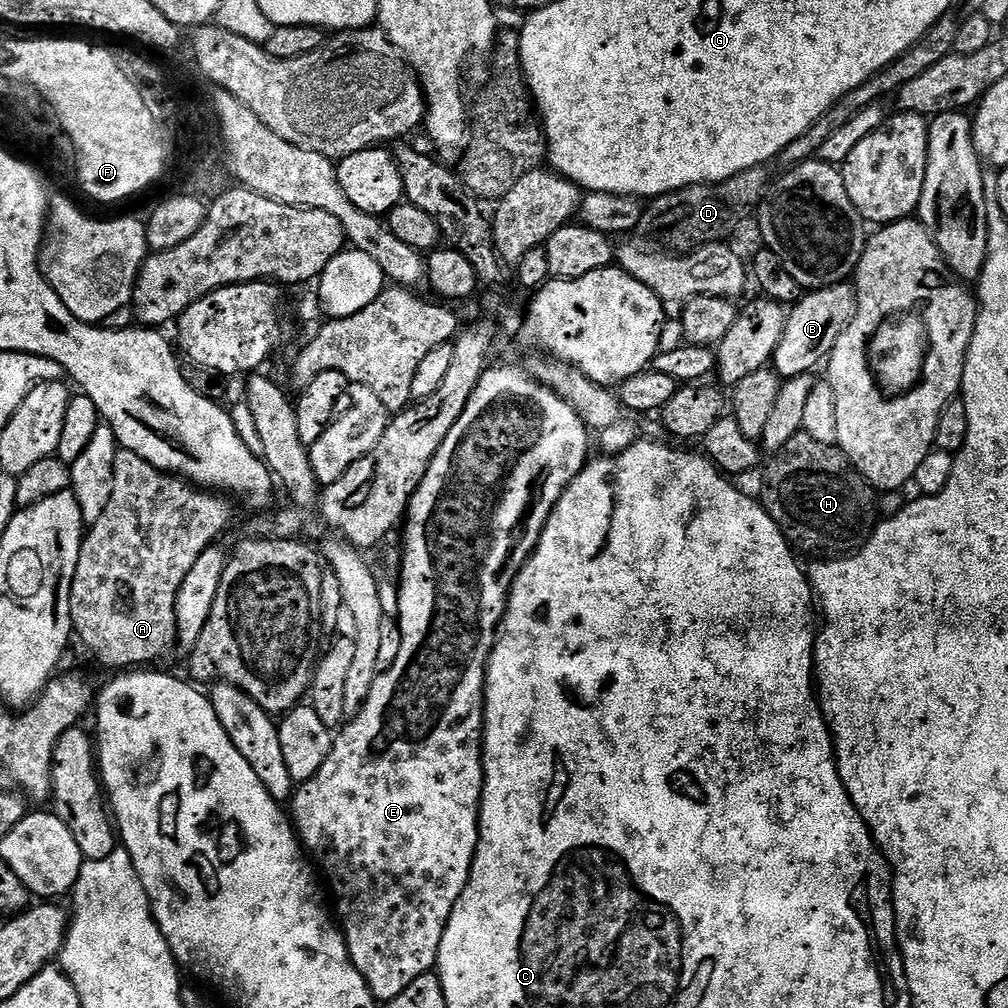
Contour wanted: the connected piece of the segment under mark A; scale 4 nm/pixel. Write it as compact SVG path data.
M117 451L114 458L114 490L110 494L110 502L106 505L106 510L98 522L94 522L87 529L84 541L80 544L80 553L78 554L78 566L74 574L72 583L72 593L70 594L70 614L72 615L72 626L75 639L84 643L84 648L100 664L105 664L112 670L132 670L137 666L152 666L159 656L164 656L171 650L172 644L177 643L176 634L176 599L178 590L190 574L190 566L198 562L198 558L205 550L213 547L216 540L228 528L228 508L211 491L201 490L169 473L161 472L150 462L138 458L138 454L133 452Z

